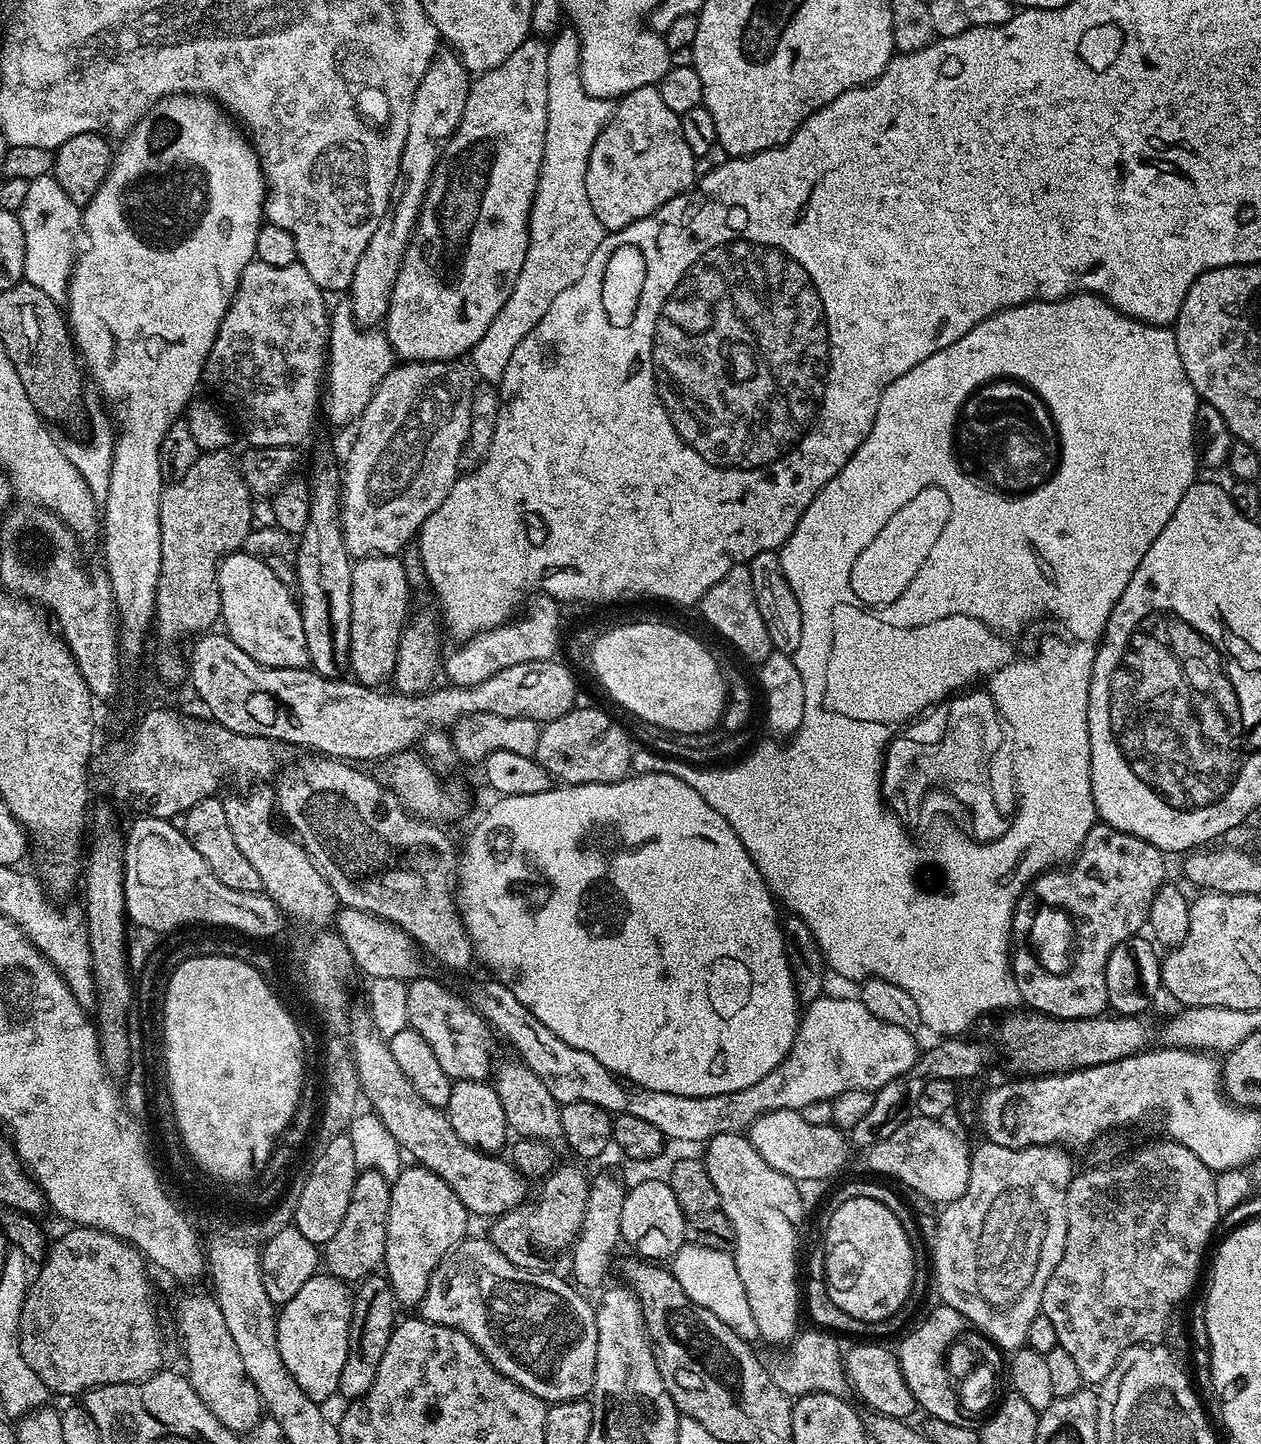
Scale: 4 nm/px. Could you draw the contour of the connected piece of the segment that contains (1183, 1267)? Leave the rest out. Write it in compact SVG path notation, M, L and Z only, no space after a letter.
M1163 1138L1157 1144L1144 1144L1137 1152L1129 1154L1125 1160L1116 1160L1105 1168L1092 1168L1089 1172L1077 1171L1073 1175L1068 1193L1066 1194L1066 1246L1062 1250L1062 1262L1054 1266L1054 1274L1050 1274L1050 1282L1046 1282L1046 1290L1042 1290L1040 1310L1043 1316L1050 1318L1054 1330L1058 1333L1058 1346L1074 1358L1078 1366L1078 1374L1082 1374L1085 1385L1099 1386L1102 1381L1114 1370L1120 1355L1136 1344L1150 1344L1161 1339L1164 1327L1172 1316L1172 1311L1187 1298L1200 1276L1200 1267L1205 1267L1204 1251L1208 1248L1208 1239L1212 1236L1216 1224L1221 1223L1222 1207L1220 1196L1216 1193L1217 1173L1210 1169L1194 1154L1194 1150L1186 1150L1178 1141Z

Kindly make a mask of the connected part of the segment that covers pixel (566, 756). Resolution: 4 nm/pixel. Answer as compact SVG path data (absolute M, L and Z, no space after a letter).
M577 706L572 711L562 714L562 718L547 721L540 729L538 750L535 759L548 771L553 781L564 784L613 784L624 780L633 771L632 754L634 744L628 732L612 716L607 716L600 708Z

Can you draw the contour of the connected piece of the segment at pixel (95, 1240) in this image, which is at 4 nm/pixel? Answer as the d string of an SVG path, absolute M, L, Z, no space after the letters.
M83 1226L69 1227L65 1236L60 1236L56 1241L52 1240L42 1263L39 1265L40 1273L35 1273L34 1279L28 1285L28 1293L22 1302L22 1314L20 1315L20 1349L22 1358L26 1358L26 1366L42 1378L42 1382L48 1387L49 1393L61 1392L64 1396L76 1396L88 1392L91 1388L106 1386L107 1384L135 1384L138 1380L144 1380L147 1376L161 1371L164 1360L164 1336L160 1333L160 1320L156 1317L156 1304L152 1301L152 1284L148 1281L148 1268L140 1251L126 1240L120 1240L101 1228L86 1228Z

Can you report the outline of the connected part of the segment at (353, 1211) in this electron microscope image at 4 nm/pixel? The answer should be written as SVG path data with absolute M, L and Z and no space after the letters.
M364 1170L357 1175L354 1194L350 1194L350 1206L342 1217L342 1226L338 1226L334 1238L330 1238L330 1242L322 1248L327 1275L336 1276L345 1282L359 1282L364 1277L373 1275L383 1265L391 1193L391 1183L382 1178L382 1174Z

